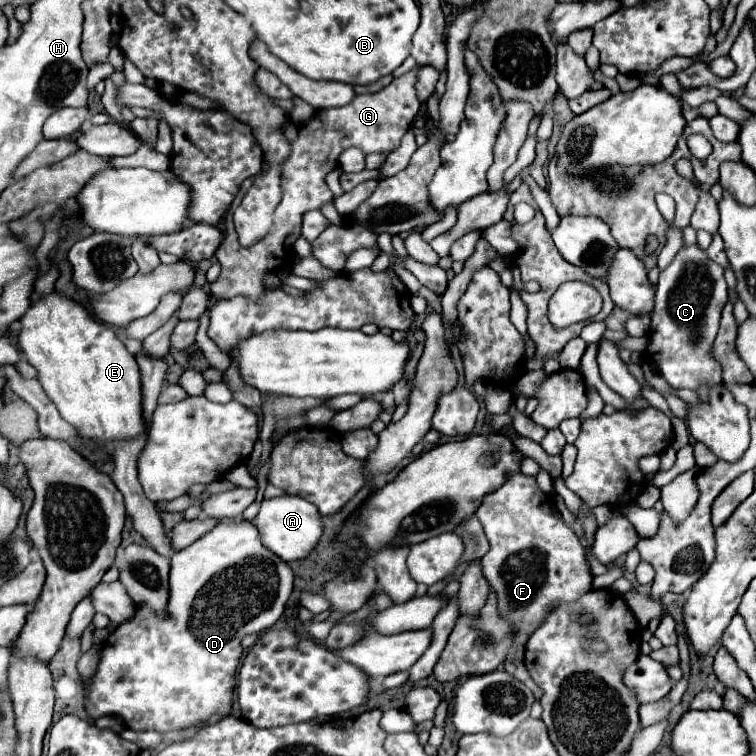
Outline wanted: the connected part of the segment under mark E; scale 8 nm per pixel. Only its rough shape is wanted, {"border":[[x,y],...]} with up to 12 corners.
{"border":[[52,291],[18,345],[82,437],[144,431],[134,355]]}

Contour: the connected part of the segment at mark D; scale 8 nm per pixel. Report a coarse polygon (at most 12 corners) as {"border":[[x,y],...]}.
{"border":[[250,521],[170,565],[100,651],[84,707],[134,731],[230,715],[242,639],[292,569]]}

